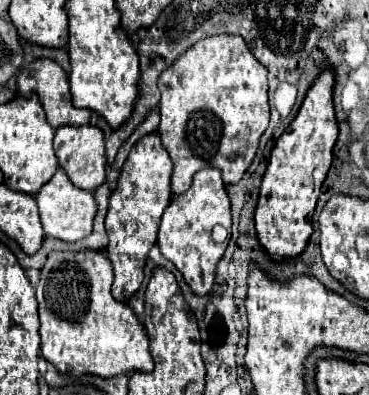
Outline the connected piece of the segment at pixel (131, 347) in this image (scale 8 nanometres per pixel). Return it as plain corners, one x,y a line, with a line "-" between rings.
99,250
51,252
37,284
41,352
61,372
97,374
101,378
135,370
151,372
149,338
143,322
111,294
113,266

